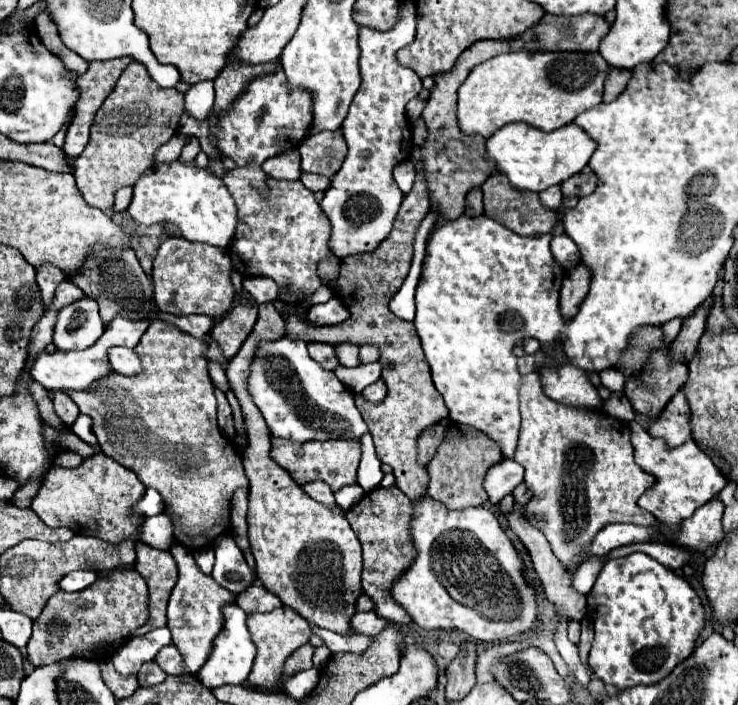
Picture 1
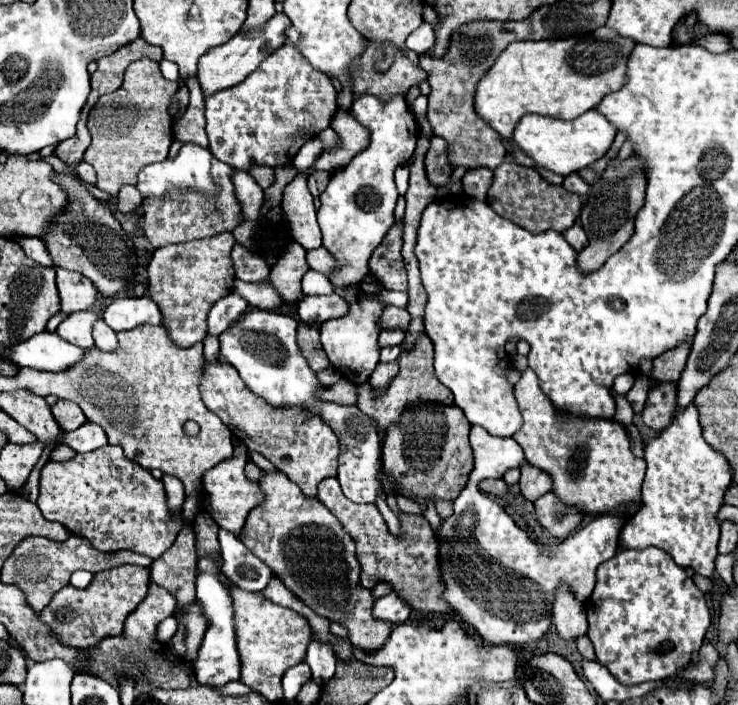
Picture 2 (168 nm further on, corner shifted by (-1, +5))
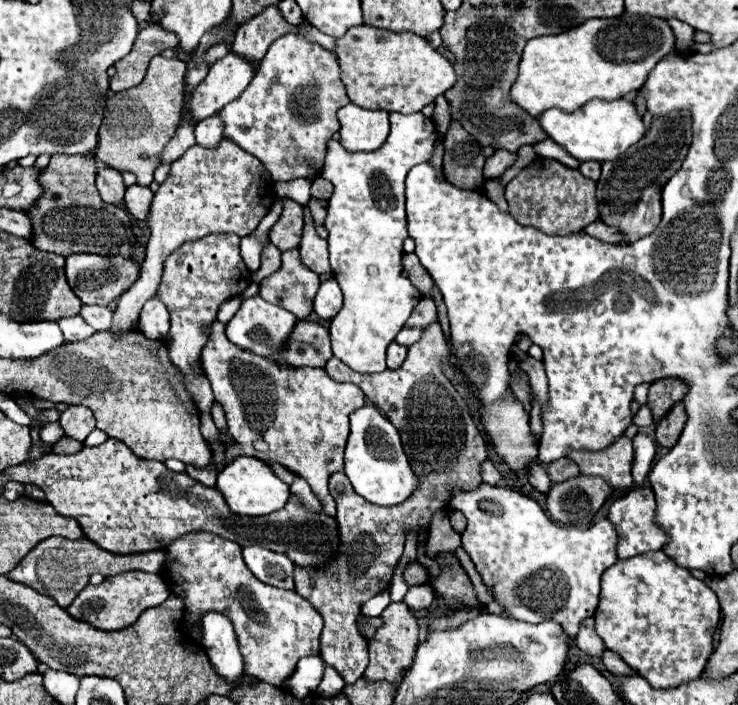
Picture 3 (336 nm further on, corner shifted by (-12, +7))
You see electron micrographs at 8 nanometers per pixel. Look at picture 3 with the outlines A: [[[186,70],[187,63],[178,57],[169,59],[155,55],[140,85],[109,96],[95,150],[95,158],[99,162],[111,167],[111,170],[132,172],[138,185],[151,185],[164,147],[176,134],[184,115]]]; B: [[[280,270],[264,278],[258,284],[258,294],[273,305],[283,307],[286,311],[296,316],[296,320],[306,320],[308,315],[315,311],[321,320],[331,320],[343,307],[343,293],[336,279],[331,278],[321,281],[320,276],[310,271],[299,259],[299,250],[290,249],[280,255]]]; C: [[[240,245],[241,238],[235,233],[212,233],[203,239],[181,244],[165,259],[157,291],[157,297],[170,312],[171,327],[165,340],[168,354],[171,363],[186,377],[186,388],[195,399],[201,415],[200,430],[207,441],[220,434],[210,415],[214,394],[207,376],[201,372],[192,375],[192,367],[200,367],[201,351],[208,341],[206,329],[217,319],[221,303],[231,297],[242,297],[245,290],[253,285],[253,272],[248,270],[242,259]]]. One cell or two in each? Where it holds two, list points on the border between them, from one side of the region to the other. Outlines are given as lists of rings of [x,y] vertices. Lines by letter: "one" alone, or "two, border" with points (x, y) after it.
A: one
B: two, border (321, 281), (314, 295), (313, 310)
C: one

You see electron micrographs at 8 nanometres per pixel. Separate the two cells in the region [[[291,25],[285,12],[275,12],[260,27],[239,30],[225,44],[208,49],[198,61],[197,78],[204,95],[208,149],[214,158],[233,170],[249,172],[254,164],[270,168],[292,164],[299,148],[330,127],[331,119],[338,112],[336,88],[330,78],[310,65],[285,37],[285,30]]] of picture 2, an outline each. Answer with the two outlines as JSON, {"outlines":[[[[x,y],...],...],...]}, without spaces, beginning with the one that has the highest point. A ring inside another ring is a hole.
{"outlines":[[[[275,12],[275,15],[260,27],[248,29],[247,31],[239,30],[225,44],[208,49],[208,52],[202,55],[198,61],[197,72],[204,98],[216,93],[216,91],[225,90],[244,81],[250,73],[253,73],[261,65],[264,59],[267,59],[276,49],[288,43],[285,30],[291,25],[292,22],[285,12]]],[[[288,41],[264,59],[244,81],[204,98],[208,149],[214,158],[233,167],[233,170],[249,172],[254,164],[270,168],[292,164],[294,155],[306,141],[330,127],[331,119],[338,112],[335,89],[330,78],[310,65]]]]}

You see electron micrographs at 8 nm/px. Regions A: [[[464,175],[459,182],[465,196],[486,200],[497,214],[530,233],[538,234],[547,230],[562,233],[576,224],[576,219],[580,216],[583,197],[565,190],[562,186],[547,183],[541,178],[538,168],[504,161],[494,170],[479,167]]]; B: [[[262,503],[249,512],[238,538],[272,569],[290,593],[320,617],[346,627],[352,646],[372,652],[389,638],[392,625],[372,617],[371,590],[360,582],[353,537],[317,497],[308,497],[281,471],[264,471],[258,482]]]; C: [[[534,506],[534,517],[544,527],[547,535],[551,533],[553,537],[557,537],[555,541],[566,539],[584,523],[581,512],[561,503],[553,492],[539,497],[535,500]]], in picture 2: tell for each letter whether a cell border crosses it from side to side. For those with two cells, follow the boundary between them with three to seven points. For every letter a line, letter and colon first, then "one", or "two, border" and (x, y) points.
A: two, border (493, 170), (492, 180), (485, 195), (486, 199)
B: one
C: one

